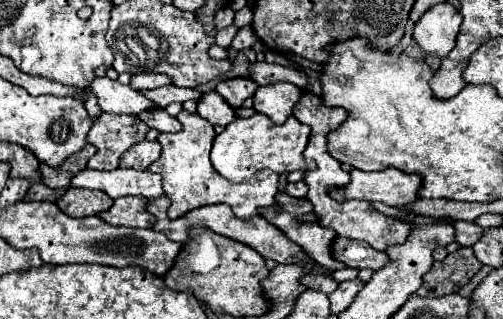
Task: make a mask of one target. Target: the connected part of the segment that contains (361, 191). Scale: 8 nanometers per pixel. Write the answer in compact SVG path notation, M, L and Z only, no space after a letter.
M386 168L380 172L350 172L350 184L342 188L328 188L334 200L368 200L384 202L388 206L404 206L418 198L418 188L422 178L418 174L404 174L396 168Z

